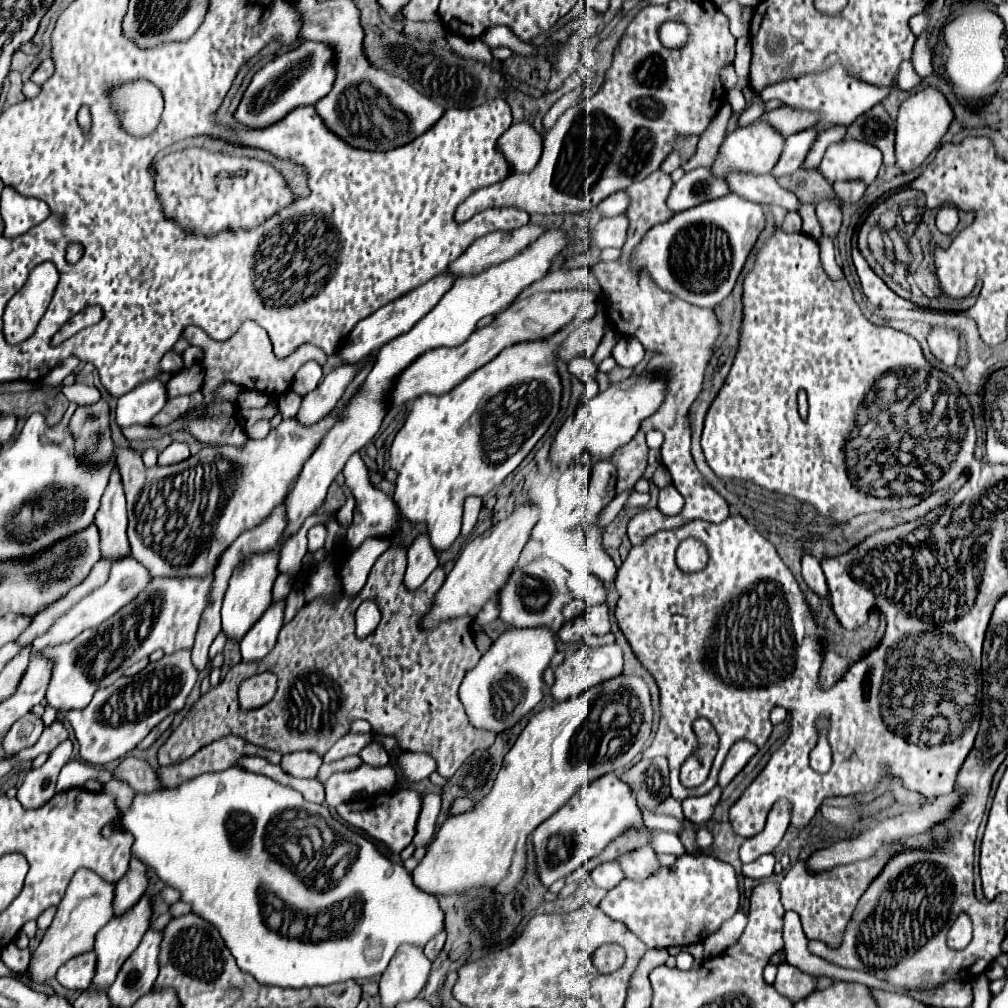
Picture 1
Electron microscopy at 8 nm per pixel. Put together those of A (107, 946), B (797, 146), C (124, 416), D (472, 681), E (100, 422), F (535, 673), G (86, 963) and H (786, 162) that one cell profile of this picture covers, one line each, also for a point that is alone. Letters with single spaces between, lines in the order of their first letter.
A
B H
C
D F
E
G

